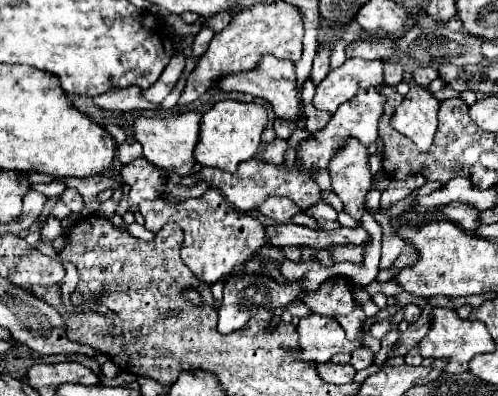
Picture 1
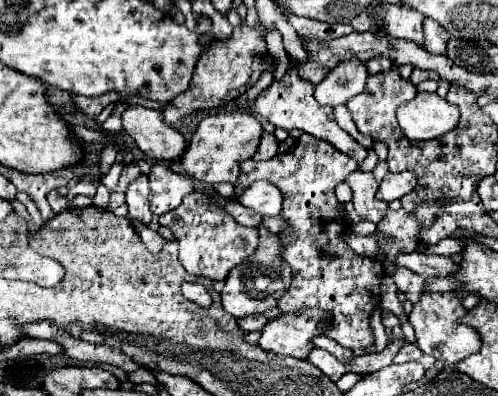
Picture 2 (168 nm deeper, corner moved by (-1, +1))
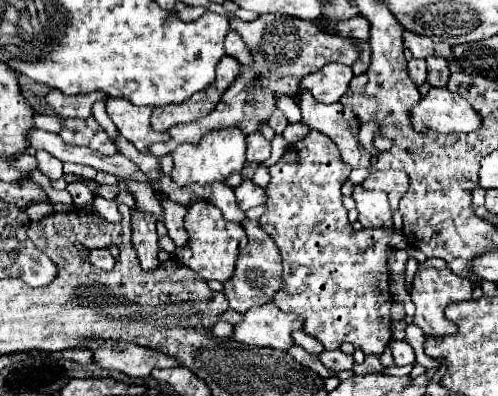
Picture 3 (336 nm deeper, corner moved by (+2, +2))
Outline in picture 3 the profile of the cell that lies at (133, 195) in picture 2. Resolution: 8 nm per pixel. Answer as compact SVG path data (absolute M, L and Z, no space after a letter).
M134 207L134 213L132 213L132 245L134 245L134 249L136 249L136 253L138 253L138 259L140 259L140 263L142 263L142 267L144 269L156 269L160 263L158 263L158 259L156 259L156 255L158 255L158 233L156 233L156 217L154 215L148 215L148 213L144 213L144 211L138 211L136 207Z

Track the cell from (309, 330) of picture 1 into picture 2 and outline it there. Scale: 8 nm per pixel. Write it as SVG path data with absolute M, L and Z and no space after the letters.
M305 308L297 314L281 314L261 330L257 344L267 352L305 360L313 350L313 336L321 334L317 324L323 318L327 318L327 312L319 308Z

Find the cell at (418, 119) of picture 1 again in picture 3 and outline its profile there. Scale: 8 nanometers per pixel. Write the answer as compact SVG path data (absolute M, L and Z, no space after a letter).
M430 87L410 109L410 119L418 133L470 133L480 127L480 117L466 99L446 87Z

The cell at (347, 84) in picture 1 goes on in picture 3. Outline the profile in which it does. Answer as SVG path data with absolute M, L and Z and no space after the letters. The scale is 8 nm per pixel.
M328 63L328 67L306 75L304 83L300 83L300 89L310 89L318 103L338 103L348 93L352 77L352 67L342 63Z

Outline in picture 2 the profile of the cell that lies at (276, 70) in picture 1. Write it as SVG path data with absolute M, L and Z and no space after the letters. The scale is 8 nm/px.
M289 68L289 72L283 76L283 80L273 82L267 90L263 90L257 96L257 100L251 102L251 108L257 114L265 116L273 126L279 126L279 128L285 128L285 130L297 128L301 132L307 132L307 134L319 139L322 138L333 144L337 150L353 156L357 162L363 162L363 158L367 156L367 150L337 124L334 119L333 108L317 104L317 100L313 96L313 84L307 84L305 80L301 80L297 76L295 68Z

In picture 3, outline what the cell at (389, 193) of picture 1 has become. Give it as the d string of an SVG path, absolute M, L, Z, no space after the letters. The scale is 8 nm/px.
M372 169L368 179L362 185L366 189L382 189L390 199L390 207L396 209L398 201L410 187L410 179L408 179L408 175L404 175L404 171L394 171L394 169L376 171L376 169Z

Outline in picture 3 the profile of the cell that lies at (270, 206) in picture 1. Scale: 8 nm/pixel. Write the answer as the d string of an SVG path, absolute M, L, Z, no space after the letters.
M242 181L242 185L238 185L234 189L234 195L236 195L236 201L242 211L248 211L256 205L264 205L268 201L266 189L258 187L254 181Z

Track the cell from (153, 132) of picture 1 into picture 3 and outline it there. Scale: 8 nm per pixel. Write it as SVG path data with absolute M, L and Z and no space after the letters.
M108 99L106 109L120 135L126 137L142 153L148 153L152 143L164 143L170 139L168 131L158 133L152 129L152 107L136 107L128 103L128 99Z

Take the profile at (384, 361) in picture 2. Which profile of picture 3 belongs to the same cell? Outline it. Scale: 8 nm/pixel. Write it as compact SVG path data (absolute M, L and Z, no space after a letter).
M336 349L336 351L324 351L324 353L320 355L320 359L322 359L322 363L324 363L328 369L332 369L334 373L350 371L350 369L354 367L354 357L348 355L348 353L344 353L344 351L340 351L340 349Z

